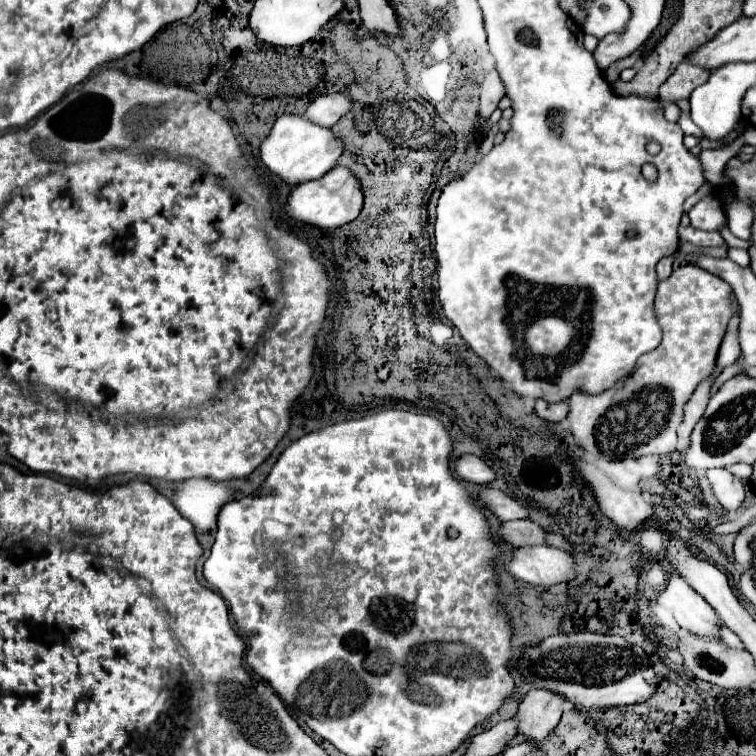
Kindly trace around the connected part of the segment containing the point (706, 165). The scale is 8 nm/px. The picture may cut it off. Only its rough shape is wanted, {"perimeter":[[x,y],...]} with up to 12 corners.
{"perimeter":[[744,139],[714,151],[702,151],[704,177],[712,185],[722,185],[726,161],[738,155]]}

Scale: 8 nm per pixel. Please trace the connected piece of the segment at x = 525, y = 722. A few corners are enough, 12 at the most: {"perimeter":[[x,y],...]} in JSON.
{"perimeter":[[530,689],[514,715],[518,735],[546,741],[568,705]]}

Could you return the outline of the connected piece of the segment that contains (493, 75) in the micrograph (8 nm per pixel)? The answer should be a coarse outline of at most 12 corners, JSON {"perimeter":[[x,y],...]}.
{"perimeter":[[486,73],[480,91],[480,123],[494,113],[504,97],[498,73]]}

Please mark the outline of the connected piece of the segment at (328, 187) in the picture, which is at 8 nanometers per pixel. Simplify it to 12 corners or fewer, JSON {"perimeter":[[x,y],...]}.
{"perimeter":[[334,167],[286,199],[294,223],[322,231],[362,211],[360,183]]}

